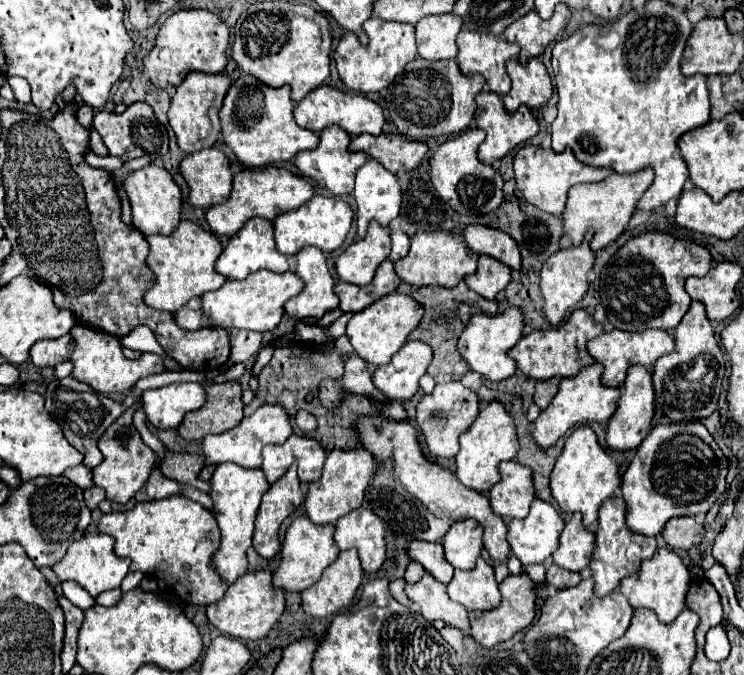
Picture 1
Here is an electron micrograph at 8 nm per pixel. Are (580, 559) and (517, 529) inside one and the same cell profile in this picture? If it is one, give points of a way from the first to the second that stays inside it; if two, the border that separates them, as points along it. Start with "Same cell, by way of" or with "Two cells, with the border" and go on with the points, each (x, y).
Two cells, with the border (552, 562), (551, 557), (552, 554), (554, 554), (554, 552), (558, 549), (560, 534), (564, 529), (565, 523)

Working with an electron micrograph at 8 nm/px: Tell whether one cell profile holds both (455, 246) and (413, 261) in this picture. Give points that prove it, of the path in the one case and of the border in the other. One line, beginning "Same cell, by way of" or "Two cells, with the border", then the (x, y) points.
Same cell, by way of (434, 253)

